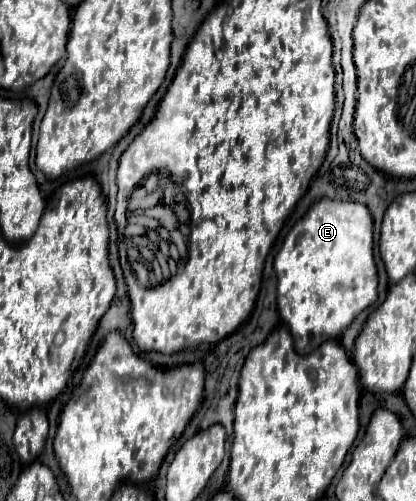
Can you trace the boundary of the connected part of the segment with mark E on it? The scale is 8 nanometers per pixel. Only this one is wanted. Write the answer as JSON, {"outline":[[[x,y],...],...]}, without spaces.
{"outline":[[[322,198],[314,202],[308,212],[294,224],[274,260],[274,270],[278,276],[278,310],[284,322],[290,326],[298,354],[310,354],[326,338],[340,338],[348,324],[364,308],[376,302],[378,274],[372,250],[372,216],[370,210],[358,202],[338,202]]]}

